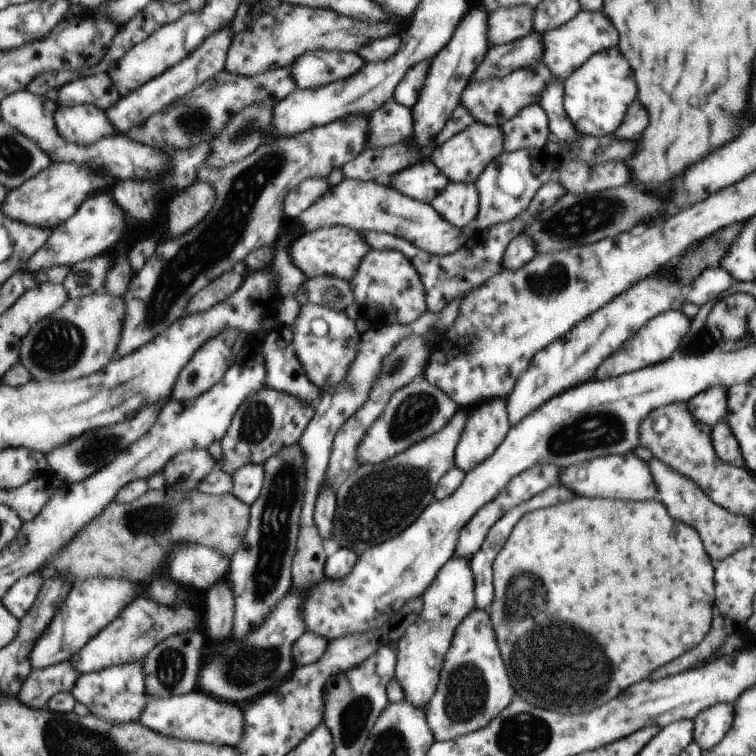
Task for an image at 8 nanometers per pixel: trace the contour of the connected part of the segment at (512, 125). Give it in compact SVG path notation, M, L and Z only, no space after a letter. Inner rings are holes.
M537 103L525 106L520 113L509 118L500 130L503 132L503 148L506 152L543 148L550 136L547 116Z

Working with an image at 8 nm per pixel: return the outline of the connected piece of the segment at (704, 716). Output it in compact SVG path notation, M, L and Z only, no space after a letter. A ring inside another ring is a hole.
M731 703L711 706L691 720L692 741L700 747L703 754L720 744L731 729L734 720L735 712Z

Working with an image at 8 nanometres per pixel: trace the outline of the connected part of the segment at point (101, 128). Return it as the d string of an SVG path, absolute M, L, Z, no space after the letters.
M95 103L59 105L54 117L57 131L69 142L91 146L116 132L105 112Z

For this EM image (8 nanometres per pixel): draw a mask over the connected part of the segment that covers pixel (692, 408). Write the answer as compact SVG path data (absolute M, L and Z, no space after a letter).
M711 386L685 402L693 419L712 428L724 420L727 415L727 391L719 386Z

